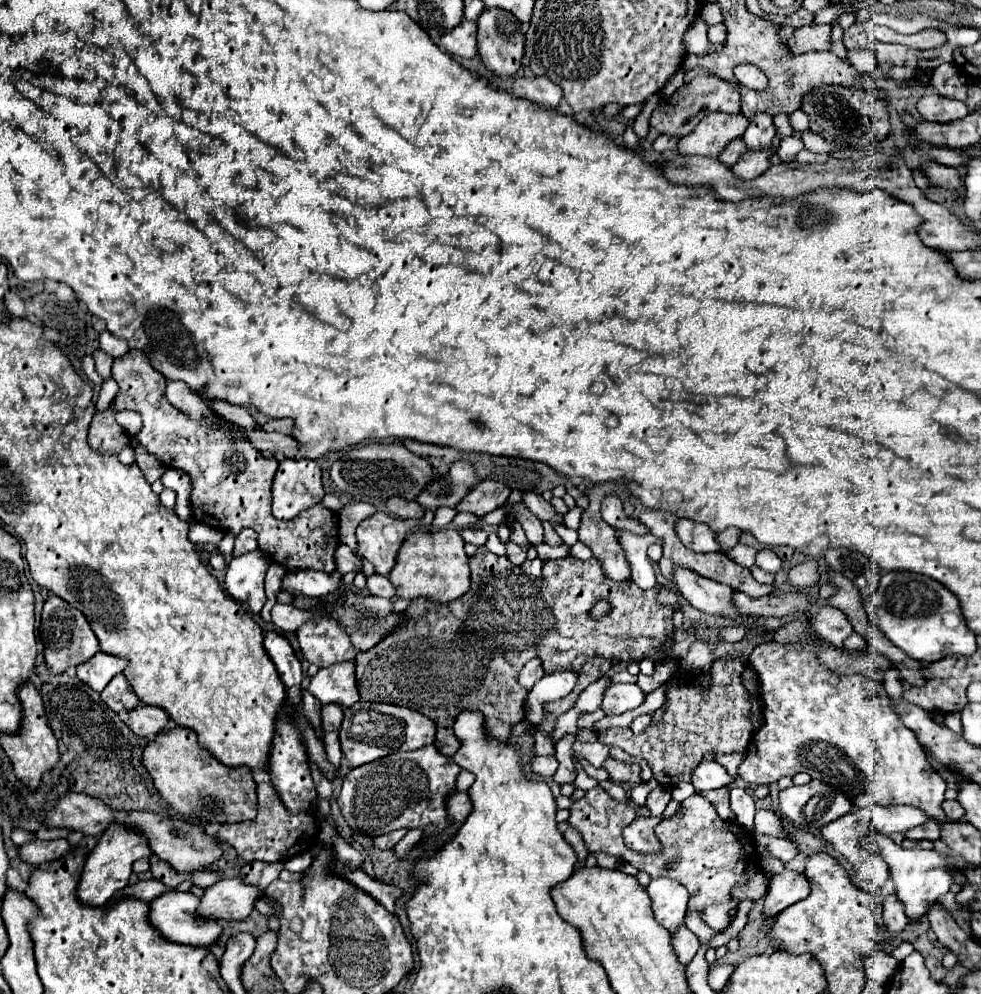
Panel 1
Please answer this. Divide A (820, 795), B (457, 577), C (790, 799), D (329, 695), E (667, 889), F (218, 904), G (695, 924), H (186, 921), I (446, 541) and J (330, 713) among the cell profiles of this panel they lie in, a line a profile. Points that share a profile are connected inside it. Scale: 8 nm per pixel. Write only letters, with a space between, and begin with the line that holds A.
A C
B I
D
E
F
G
H
J

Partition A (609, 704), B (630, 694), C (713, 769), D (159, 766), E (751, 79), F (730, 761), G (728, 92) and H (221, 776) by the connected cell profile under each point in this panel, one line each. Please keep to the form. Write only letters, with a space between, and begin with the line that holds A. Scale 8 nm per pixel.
A B
C
D H
E
F
G

